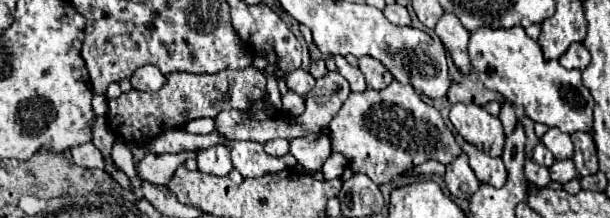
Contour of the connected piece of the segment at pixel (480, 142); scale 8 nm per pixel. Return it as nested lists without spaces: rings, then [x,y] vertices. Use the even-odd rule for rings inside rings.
[[[456,103],[450,109],[450,121],[458,135],[464,137],[464,141],[472,143],[476,149],[496,157],[502,155],[504,149],[504,131],[498,117],[490,115],[480,105],[464,105]]]

